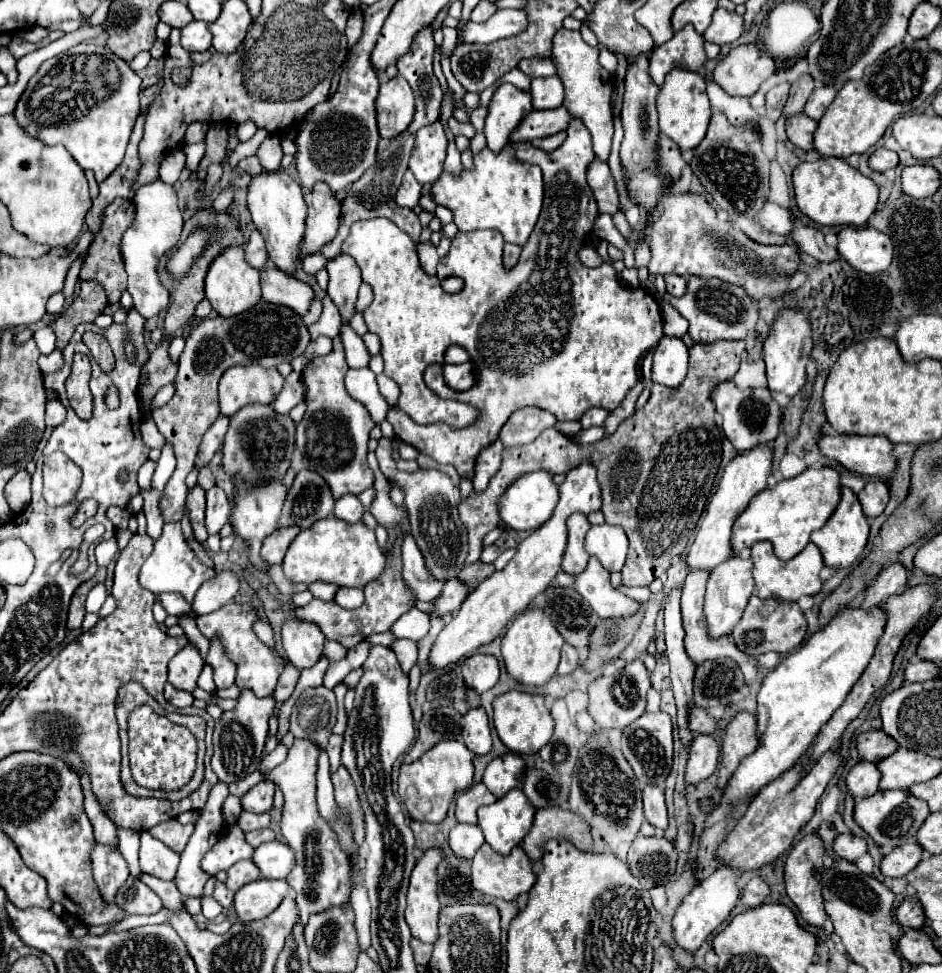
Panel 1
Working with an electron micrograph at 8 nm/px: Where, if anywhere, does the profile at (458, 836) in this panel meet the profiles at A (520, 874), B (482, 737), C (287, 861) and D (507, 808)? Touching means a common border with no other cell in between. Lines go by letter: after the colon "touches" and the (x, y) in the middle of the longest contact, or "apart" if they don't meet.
A: touches (478, 849)
B: apart
C: apart
D: touches (482, 832)

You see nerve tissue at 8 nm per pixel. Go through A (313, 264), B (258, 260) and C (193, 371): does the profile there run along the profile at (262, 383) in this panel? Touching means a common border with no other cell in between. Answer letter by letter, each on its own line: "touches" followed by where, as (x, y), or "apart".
A: apart
B: apart
C: touches (233, 366)

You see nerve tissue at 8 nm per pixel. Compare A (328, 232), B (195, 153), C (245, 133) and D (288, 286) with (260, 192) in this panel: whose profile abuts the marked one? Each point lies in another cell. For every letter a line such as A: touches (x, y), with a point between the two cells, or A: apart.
A: touches (305, 222)
B: apart
C: apart
D: touches (286, 273)

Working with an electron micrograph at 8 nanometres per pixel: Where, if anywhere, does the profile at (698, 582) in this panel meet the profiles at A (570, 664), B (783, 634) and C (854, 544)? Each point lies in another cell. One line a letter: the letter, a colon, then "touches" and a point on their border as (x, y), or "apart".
A: apart
B: touches (737, 646)
C: apart

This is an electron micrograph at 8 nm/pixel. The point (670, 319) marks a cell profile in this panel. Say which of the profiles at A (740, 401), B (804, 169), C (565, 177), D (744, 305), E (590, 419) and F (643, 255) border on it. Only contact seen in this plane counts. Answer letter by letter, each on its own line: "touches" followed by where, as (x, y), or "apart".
A: apart
B: apart
C: touches (661, 319)
D: touches (679, 313)
E: apart
F: apart

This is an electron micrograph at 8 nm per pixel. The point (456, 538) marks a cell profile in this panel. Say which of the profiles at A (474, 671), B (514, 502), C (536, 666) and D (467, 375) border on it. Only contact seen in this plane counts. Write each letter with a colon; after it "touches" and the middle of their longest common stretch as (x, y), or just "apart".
A: apart
B: apart
C: apart
D: apart

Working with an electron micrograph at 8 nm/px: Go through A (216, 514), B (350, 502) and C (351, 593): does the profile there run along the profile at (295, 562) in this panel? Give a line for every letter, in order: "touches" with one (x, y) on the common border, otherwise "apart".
A: apart
B: touches (345, 520)
C: touches (351, 586)

